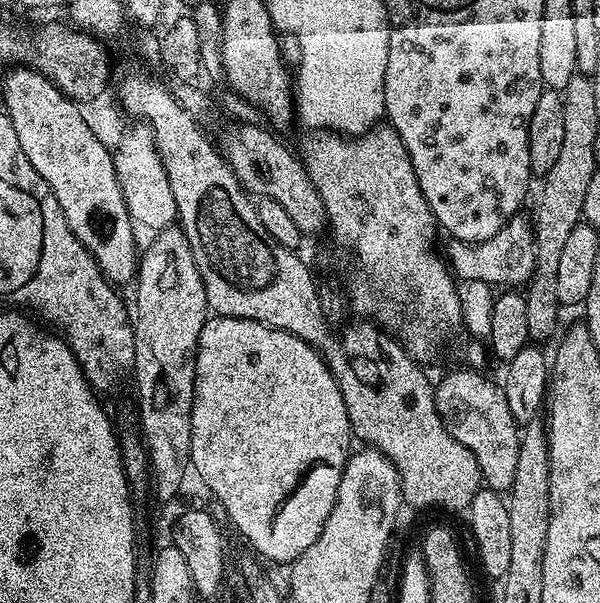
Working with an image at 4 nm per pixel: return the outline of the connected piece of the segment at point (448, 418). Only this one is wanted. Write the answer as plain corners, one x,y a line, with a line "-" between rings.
464,369
436,383
433,399
437,411
447,432
451,432
451,436
455,436
455,440
459,440
459,444
466,446
475,456
484,485
490,490
508,492
513,487
515,468
519,464
519,423
511,416
504,385
497,383
496,386
476,369

